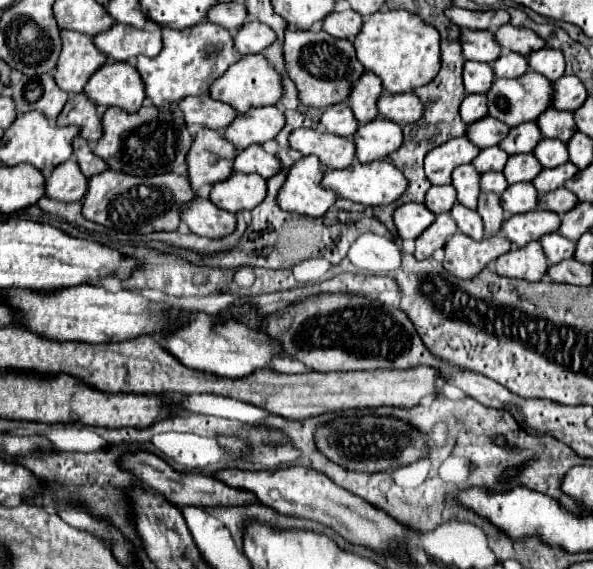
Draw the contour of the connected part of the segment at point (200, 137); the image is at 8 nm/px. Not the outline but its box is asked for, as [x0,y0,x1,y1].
[187,128,235,190]

